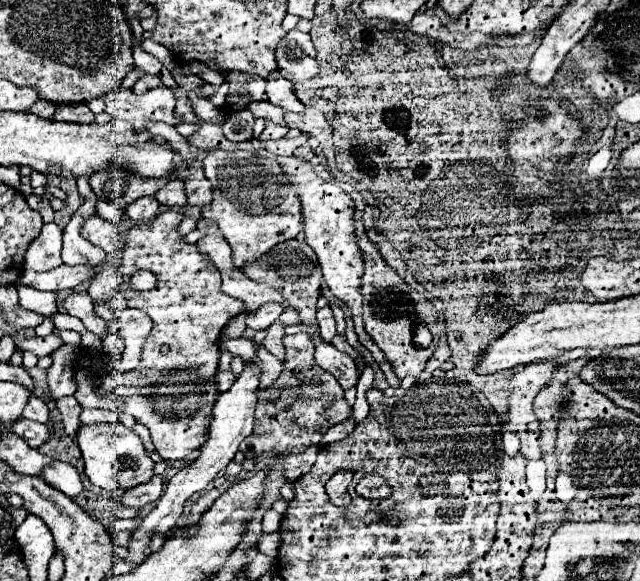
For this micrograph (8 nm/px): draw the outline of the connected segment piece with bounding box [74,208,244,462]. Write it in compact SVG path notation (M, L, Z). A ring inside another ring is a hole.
M166 210L160 212L156 218L152 218L150 222L142 222L138 226L132 226L130 230L120 234L120 242L122 242L122 264L120 264L120 272L122 272L124 282L122 290L130 289L130 278L139 270L150 270L156 276L156 286L154 290L148 292L136 292L128 304L132 306L144 306L146 312L152 316L154 320L154 328L144 344L142 350L142 360L140 366L132 372L124 374L124 386L116 388L110 396L100 396L94 392L96 382L108 374L106 372L106 362L100 354L90 354L84 352L82 360L80 360L80 370L74 372L74 380L78 384L76 390L76 400L80 402L82 408L108 408L108 410L116 410L116 412L128 412L136 418L136 422L144 424L150 430L152 442L156 446L156 452L160 454L162 460L170 462L170 460L182 460L188 458L192 452L196 452L198 448L204 446L206 438L206 430L208 430L208 422L212 418L212 406L218 398L216 392L216 382L214 382L214 374L218 370L218 358L220 358L220 332L222 328L240 314L242 310L242 302L224 294L220 290L222 286L222 278L218 268L212 264L212 260L204 254L198 252L196 244L188 244L182 236L176 232L176 228L180 226L180 222L184 220L182 212ZM168 346L168 352L162 354L160 348ZM182 354L190 354L190 368L178 368Z

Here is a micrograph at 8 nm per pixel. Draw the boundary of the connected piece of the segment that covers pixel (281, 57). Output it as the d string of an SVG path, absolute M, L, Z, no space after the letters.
M296 28L280 40L276 48L276 60L280 74L284 74L284 78L290 82L304 82L320 72L310 34L304 34Z

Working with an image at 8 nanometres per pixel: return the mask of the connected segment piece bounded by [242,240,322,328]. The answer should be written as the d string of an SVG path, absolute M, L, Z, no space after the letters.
M286 240L276 244L270 252L266 252L264 256L260 256L256 262L248 262L242 266L242 272L256 282L266 282L270 286L276 286L278 290L282 290L286 304L292 306L304 324L310 324L312 328L316 328L316 300L320 296L320 282L322 282L322 274L320 274L320 266L318 266L318 258L312 252L310 246L298 242L298 240Z

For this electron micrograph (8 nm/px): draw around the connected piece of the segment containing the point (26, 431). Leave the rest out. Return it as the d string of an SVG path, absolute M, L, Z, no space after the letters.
M20 418L18 422L12 424L12 432L20 438L26 440L26 444L34 450L38 450L42 444L48 442L50 434L48 434L48 426L44 424L38 424L38 422L30 422L30 420L24 420Z

